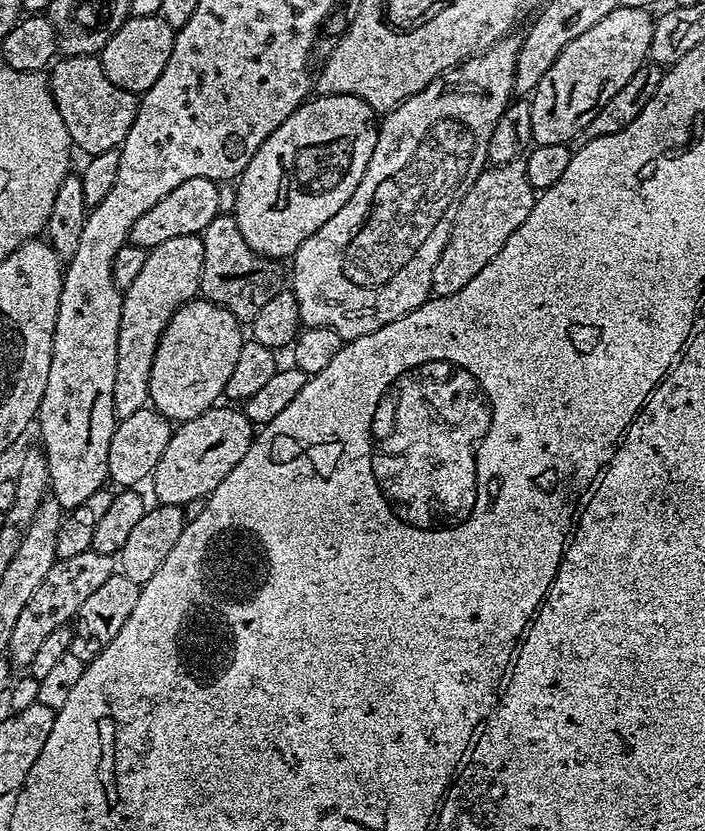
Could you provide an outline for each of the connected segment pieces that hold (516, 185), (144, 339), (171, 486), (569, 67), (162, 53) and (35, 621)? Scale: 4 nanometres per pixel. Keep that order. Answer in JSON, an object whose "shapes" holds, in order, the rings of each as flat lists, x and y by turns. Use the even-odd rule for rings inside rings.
{"shapes":[[[523,159,485,167,458,206,454,226,438,258,438,266,434,266,433,293,436,296,458,294,470,278,482,274,486,262,490,262,494,254,506,246,506,238,510,238,510,234,514,234,514,230,530,218,537,195,537,189,533,188,528,177,528,165]],[[203,235,179,236,154,246,134,282,123,289,122,322,118,326,118,354,114,370,114,410,117,421,130,418,134,410,149,403,150,372,164,331,174,314,190,300,197,299,204,265]],[[220,407,207,408,202,414,183,421,173,431,170,442,166,442,166,450,162,450,162,458,158,458,158,466,154,466,150,477,152,492,157,496,155,499,159,503,183,506,195,499,206,498,220,485,222,478,226,478,226,474,230,474,230,470,234,470,234,466,238,466,238,462,242,462,246,450,252,444,254,425,239,407]],[[623,6,606,14,602,22,594,22,586,34,578,34,574,42,570,42,558,54,554,66,546,70,541,78,540,85,536,87,531,97,532,106,532,135,536,144,568,144,571,136,579,137,586,126,590,126,590,118,634,78,634,74,649,59,648,51,654,38,656,20,653,13,646,8,625,8]],[[129,16,126,23,106,42,104,49,98,53,100,65,106,70,106,78,114,82,114,86,122,86,122,90,130,90,143,94,158,82,162,70,166,70,166,62,172,53,176,41,176,32,166,23,163,16,138,17]],[[86,551,82,554,74,554,74,558,57,560,46,573,46,578,39,583,34,594,22,606,22,614,18,614,18,622,14,622,14,634,10,634,7,659,13,669,24,670,34,662,34,654,42,647,42,641,54,630,71,625,75,621,78,610,106,578,114,575,113,557,106,554,98,554,94,551]]]}

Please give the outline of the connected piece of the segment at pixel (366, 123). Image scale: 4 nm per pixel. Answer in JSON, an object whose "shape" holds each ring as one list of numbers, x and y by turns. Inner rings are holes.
{"shape":[[316,96,305,100,286,122,282,122,282,126,278,126,278,130,274,130,274,134,266,138,266,142,262,142,262,146,258,146,254,158,250,158,246,170,235,181,238,206,234,215,238,230,242,230,242,238,263,256,295,256,310,234,326,226,326,222,350,202,358,182,362,182,362,174,366,174,370,154,374,154,377,131,377,113,362,98]]}

